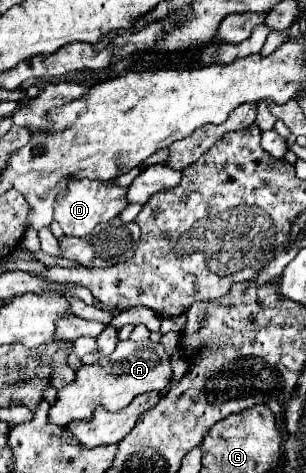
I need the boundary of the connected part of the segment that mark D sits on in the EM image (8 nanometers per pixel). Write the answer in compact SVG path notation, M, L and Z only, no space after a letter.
M88 178L84 180L70 180L68 192L58 194L54 202L54 220L62 226L66 236L88 236L92 228L100 222L108 222L128 206L126 200L126 188L120 188L112 182L100 182L92 184Z

